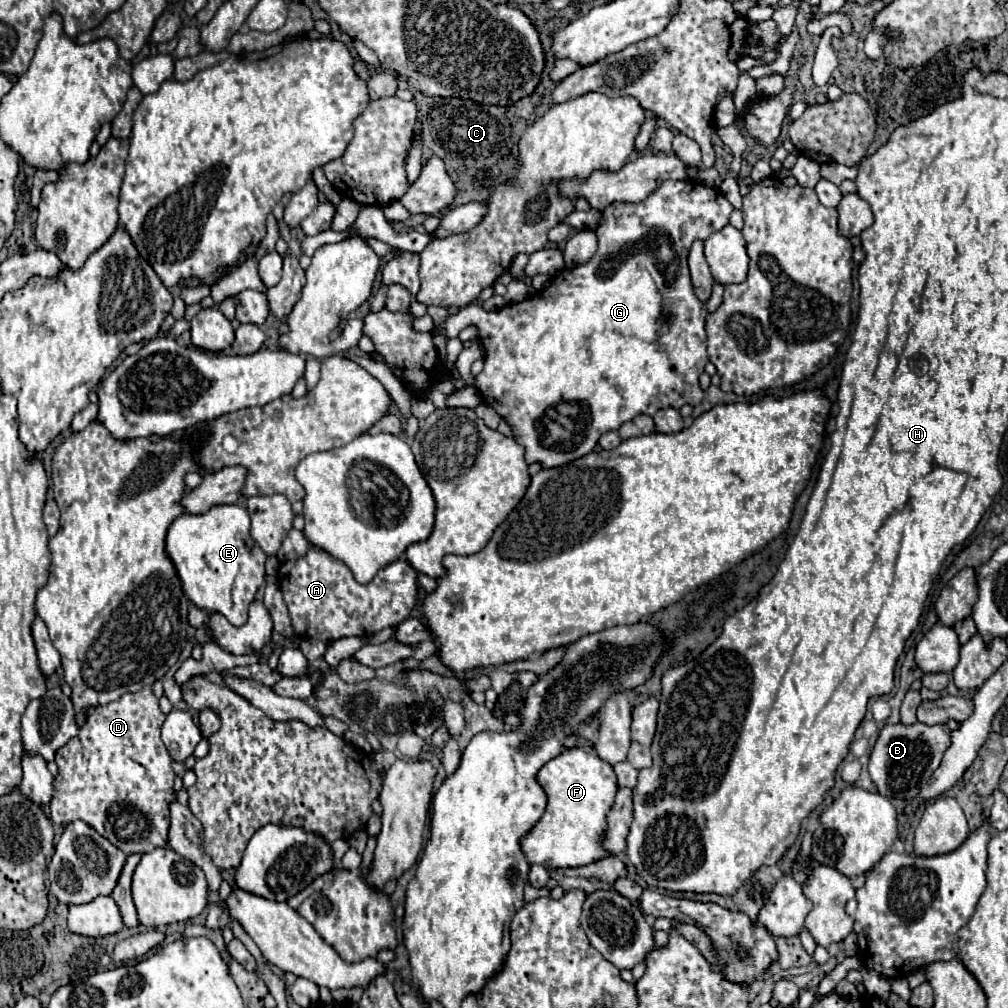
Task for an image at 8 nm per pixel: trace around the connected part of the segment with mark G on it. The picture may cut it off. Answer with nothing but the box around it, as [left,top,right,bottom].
[434,180,732,468]

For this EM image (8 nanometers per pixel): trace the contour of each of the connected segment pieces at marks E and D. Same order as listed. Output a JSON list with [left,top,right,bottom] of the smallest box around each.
[[166,504,266,626],[50,688,174,854]]

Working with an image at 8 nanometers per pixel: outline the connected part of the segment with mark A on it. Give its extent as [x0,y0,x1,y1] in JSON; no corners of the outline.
[278,546,418,644]

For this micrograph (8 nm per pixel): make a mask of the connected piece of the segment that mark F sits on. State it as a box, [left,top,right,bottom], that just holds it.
[522,748,618,870]

